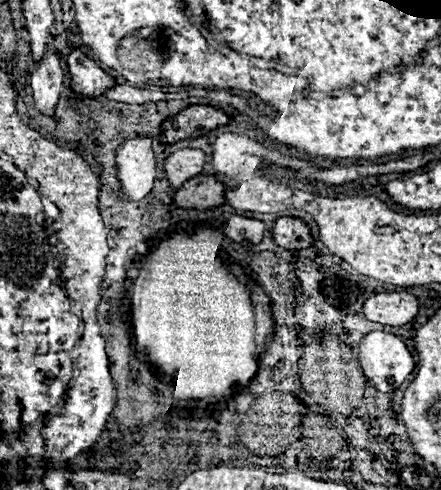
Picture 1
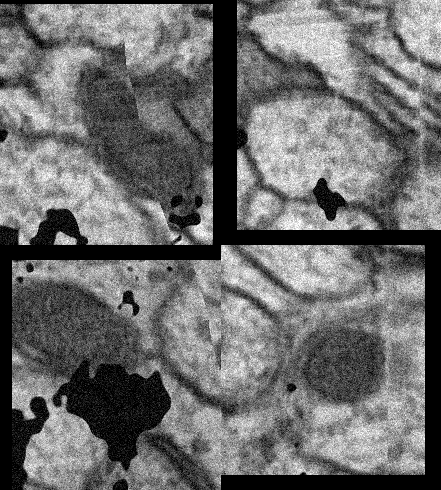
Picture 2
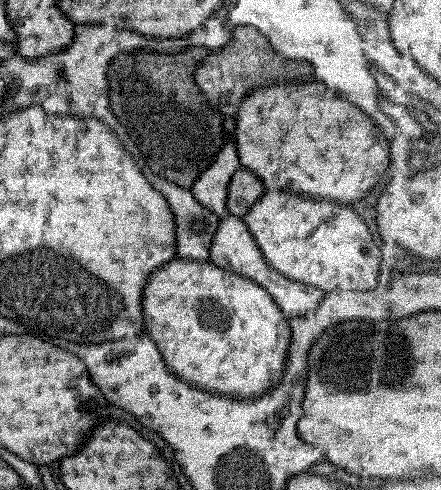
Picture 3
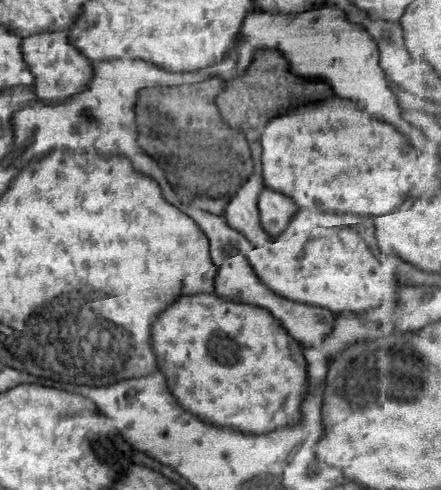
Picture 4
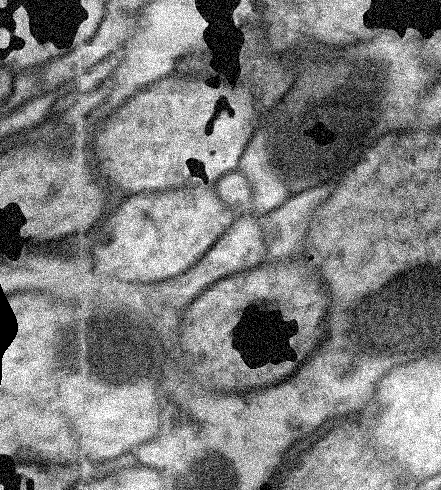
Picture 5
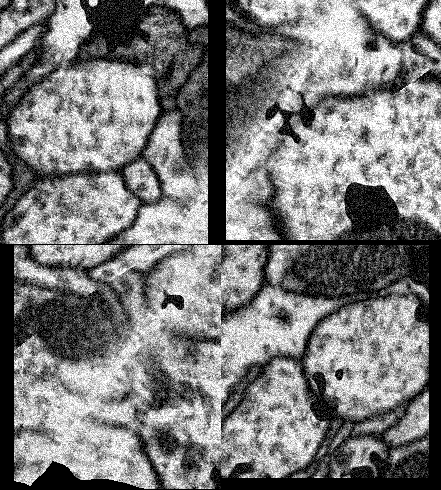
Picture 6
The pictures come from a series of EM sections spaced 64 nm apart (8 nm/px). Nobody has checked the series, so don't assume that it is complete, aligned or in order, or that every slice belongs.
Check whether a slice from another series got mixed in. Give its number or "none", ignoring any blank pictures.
1

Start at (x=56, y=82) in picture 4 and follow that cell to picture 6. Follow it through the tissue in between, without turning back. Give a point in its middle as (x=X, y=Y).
(x=395, y=11)

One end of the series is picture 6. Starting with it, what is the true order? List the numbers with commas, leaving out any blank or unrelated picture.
6, 2, 5, 3, 4

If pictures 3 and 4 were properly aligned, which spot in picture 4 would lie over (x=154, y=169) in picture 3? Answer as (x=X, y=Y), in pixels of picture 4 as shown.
(x=178, y=196)

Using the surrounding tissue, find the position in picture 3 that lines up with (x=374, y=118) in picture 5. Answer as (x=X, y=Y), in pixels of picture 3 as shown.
(x=107, y=103)

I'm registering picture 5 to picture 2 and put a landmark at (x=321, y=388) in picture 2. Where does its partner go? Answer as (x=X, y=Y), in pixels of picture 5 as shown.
(x=148, y=370)

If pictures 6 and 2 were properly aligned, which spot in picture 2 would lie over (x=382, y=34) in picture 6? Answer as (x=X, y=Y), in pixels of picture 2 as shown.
(x=14, y=71)

